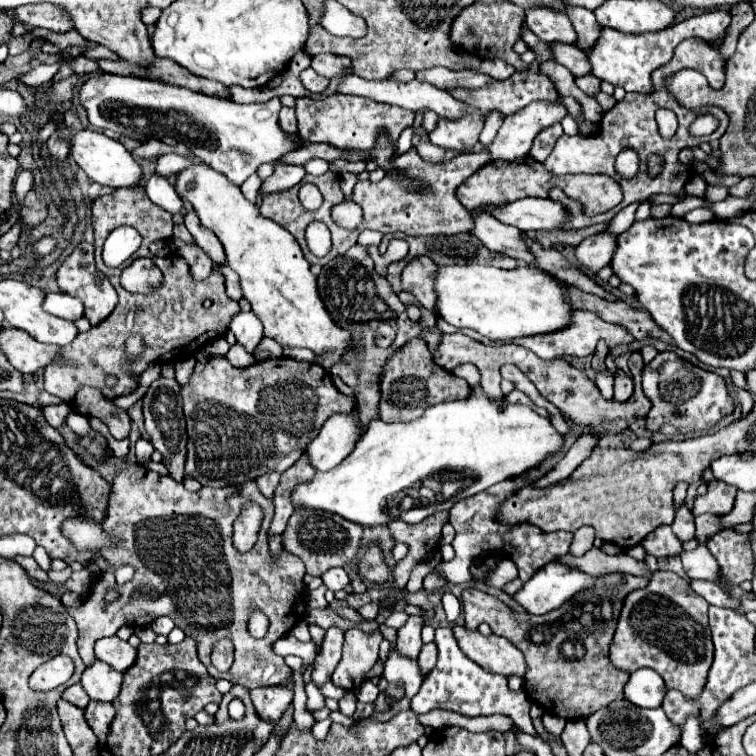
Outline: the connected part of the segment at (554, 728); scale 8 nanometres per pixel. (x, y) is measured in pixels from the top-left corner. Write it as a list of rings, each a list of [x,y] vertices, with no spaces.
[[[545,713],[545,729],[555,736],[560,736],[563,732],[567,720],[559,716]]]

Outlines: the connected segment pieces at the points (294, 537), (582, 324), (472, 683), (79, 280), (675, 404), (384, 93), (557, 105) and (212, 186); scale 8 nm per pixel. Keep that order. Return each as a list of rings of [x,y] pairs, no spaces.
[[[300,508],[296,516],[290,518],[288,528],[282,534],[284,550],[298,554],[306,564],[306,572],[312,576],[322,576],[332,566],[346,566],[348,562],[352,562],[354,556],[358,554],[360,538],[362,538],[360,524],[350,522],[332,512],[310,510],[310,508]]]
[[[578,310],[574,312],[574,322],[570,328],[564,328],[562,332],[554,332],[550,336],[530,336],[530,338],[522,338],[522,346],[530,348],[536,356],[540,356],[542,360],[552,360],[552,358],[560,358],[560,356],[576,356],[576,358],[584,358],[584,356],[592,356],[596,354],[598,342],[604,340],[608,352],[612,352],[616,346],[620,344],[630,344],[634,342],[634,336],[630,332],[626,332],[626,328],[622,328],[620,324],[612,324],[602,320],[600,316],[586,312],[586,310]]]
[[[436,628],[436,638],[434,644],[438,648],[438,662],[436,666],[424,676],[424,682],[418,690],[418,694],[410,700],[410,708],[414,714],[426,714],[434,708],[458,712],[462,716],[490,716],[490,714],[504,714],[514,720],[514,724],[526,734],[538,736],[538,732],[532,726],[530,720],[530,698],[526,696],[524,690],[514,692],[508,688],[506,676],[486,672],[480,668],[476,662],[464,656],[464,652],[458,648],[452,628]]]
[[[82,242],[70,256],[68,260],[60,266],[58,270],[58,284],[60,288],[70,294],[70,296],[76,296],[82,300],[84,304],[84,316],[90,320],[92,326],[100,324],[102,320],[106,320],[110,316],[110,312],[116,308],[118,304],[118,294],[114,290],[114,286],[110,284],[108,278],[102,276],[102,272],[98,272],[98,268],[94,266],[94,246],[88,244],[88,242]]]
[[[662,352],[648,366],[644,366],[642,388],[652,402],[646,416],[646,426],[650,432],[656,432],[664,422],[674,424],[680,430],[702,432],[710,430],[720,422],[720,418],[734,412],[734,400],[728,392],[726,380],[714,372],[680,360],[674,352]]]
[[[344,76],[336,88],[338,94],[356,94],[356,96],[366,96],[370,100],[376,102],[384,102],[390,106],[400,106],[406,110],[432,110],[438,116],[446,116],[446,118],[458,118],[462,114],[466,114],[466,104],[460,104],[460,100],[454,100],[446,90],[440,90],[428,82],[422,80],[412,80],[412,82],[398,82],[398,80],[378,80],[378,82],[368,82],[362,80],[360,76]]]
[[[536,100],[522,108],[520,112],[508,116],[498,130],[496,140],[484,148],[482,144],[476,144],[476,152],[488,150],[492,154],[492,160],[516,160],[520,156],[526,156],[530,152],[530,146],[534,138],[546,130],[548,126],[562,122],[566,116],[566,108],[562,100],[550,102],[550,100]]]
[[[206,164],[182,170],[178,174],[176,190],[192,204],[200,222],[220,238],[228,266],[240,276],[244,298],[252,304],[252,312],[262,320],[264,334],[282,346],[308,348],[316,356],[326,354],[318,364],[330,372],[352,348],[352,336],[328,314],[318,294],[316,276],[310,272],[310,264],[298,242],[280,224],[264,218],[258,212],[258,206],[244,198],[240,186]]]

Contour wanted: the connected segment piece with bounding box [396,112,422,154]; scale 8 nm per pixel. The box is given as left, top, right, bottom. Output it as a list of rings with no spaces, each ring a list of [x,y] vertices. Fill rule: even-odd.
[[[416,112],[416,122],[414,122],[414,126],[408,128],[408,130],[404,130],[404,132],[400,134],[400,138],[396,140],[396,150],[398,150],[398,154],[406,154],[406,152],[412,148],[412,136],[414,136],[414,132],[420,128],[420,120],[422,120],[422,112]]]

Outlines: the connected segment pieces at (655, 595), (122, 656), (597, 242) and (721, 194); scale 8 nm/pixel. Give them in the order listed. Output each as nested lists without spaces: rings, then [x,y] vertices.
[[[654,572],[650,578],[648,588],[642,588],[638,592],[632,592],[622,608],[622,616],[618,620],[618,628],[610,646],[610,660],[616,668],[634,672],[640,668],[652,668],[656,670],[664,682],[666,688],[676,688],[684,696],[694,698],[702,692],[706,684],[706,672],[712,664],[712,638],[710,638],[710,626],[708,626],[708,606],[702,596],[690,592],[688,582],[672,572]]]
[[[108,636],[96,642],[96,656],[98,660],[110,664],[112,668],[126,672],[136,662],[136,648],[132,648],[128,642],[122,642],[118,636]]]
[[[602,232],[596,236],[586,238],[578,248],[576,248],[576,258],[580,264],[586,268],[586,272],[596,274],[600,268],[612,262],[612,256],[616,252],[616,234],[612,232]]]
[[[711,186],[707,187],[706,199],[709,203],[724,200],[729,194],[726,187]]]

